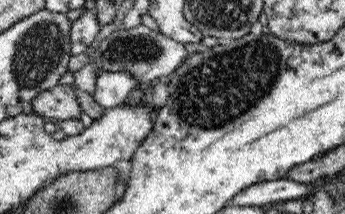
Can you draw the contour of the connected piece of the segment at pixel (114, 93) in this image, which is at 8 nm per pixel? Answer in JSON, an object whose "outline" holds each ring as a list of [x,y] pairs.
{"outline":[[[128,69],[105,71],[96,80],[96,89],[92,96],[105,109],[125,103],[133,91],[145,86]]]}

